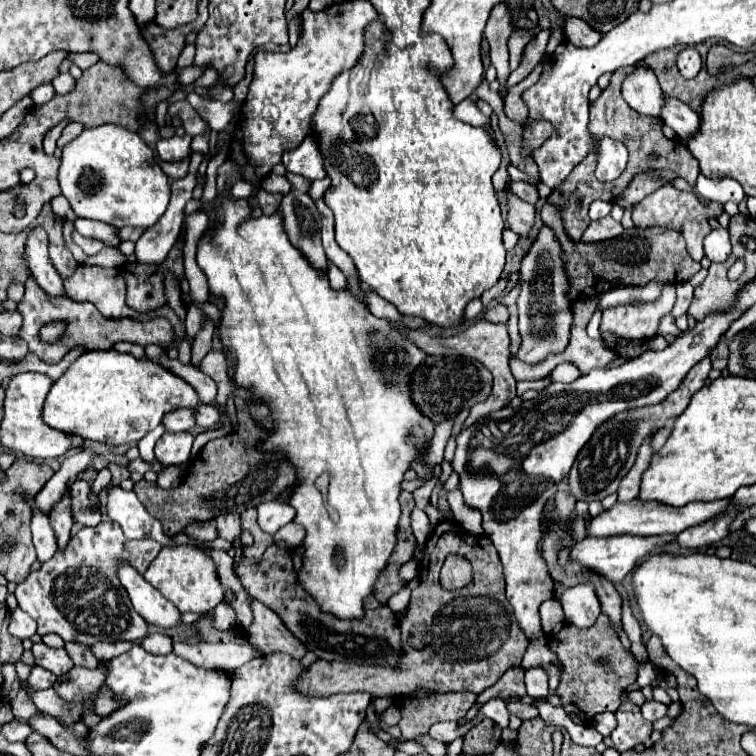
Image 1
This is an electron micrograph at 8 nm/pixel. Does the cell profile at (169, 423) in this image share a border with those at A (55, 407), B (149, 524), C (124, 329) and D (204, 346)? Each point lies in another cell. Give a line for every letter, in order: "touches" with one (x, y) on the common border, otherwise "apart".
A: touches (180, 408)
B: apart
C: apart
D: apart

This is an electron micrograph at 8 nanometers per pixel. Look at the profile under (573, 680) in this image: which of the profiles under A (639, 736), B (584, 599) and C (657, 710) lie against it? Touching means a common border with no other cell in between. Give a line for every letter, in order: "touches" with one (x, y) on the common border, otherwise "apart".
A: touches (620, 699)
B: touches (581, 627)
C: apart

